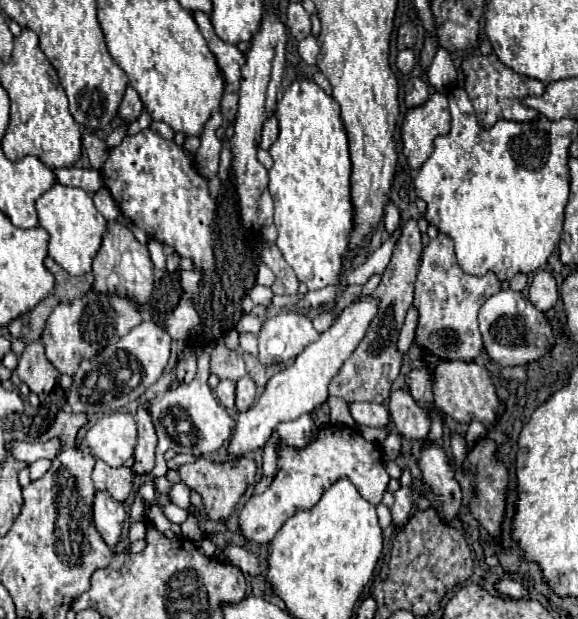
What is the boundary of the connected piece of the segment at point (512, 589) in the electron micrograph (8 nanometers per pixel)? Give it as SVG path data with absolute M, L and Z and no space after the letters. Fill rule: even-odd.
M505 577L501 581L495 584L495 589L503 594L505 597L512 599L522 599L524 596L527 597L529 592L524 586L513 580L510 577Z

